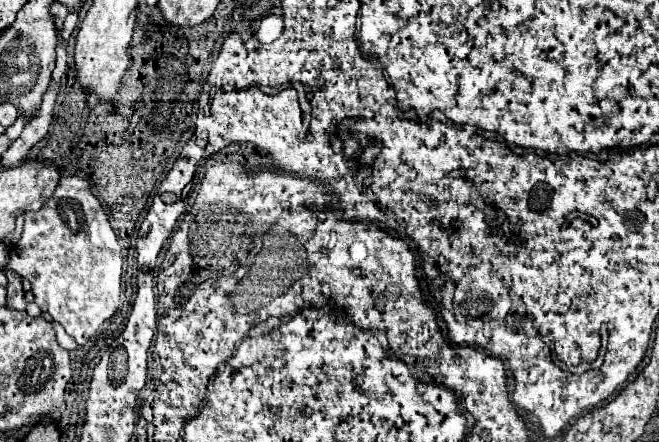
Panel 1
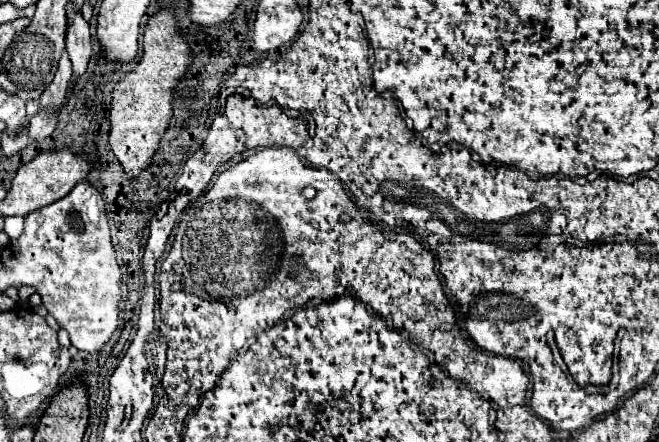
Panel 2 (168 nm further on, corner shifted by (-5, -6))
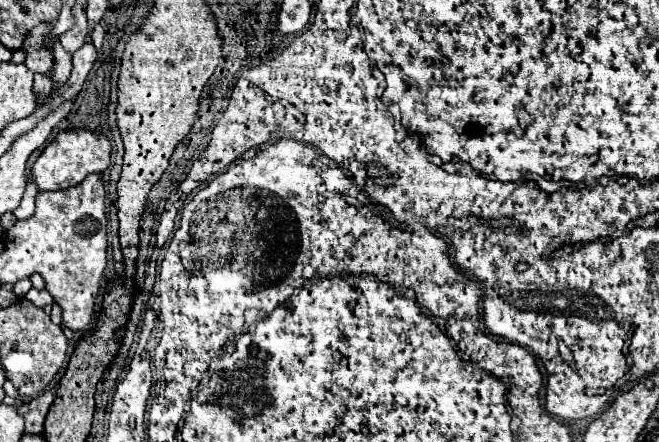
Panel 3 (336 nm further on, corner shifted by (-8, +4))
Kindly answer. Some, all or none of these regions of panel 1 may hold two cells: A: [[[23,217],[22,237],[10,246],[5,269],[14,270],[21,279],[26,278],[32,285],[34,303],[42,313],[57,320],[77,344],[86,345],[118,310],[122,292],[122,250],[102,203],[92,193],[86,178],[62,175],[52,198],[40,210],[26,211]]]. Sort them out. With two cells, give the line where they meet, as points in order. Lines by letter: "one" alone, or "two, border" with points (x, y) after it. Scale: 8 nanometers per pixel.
A: one

